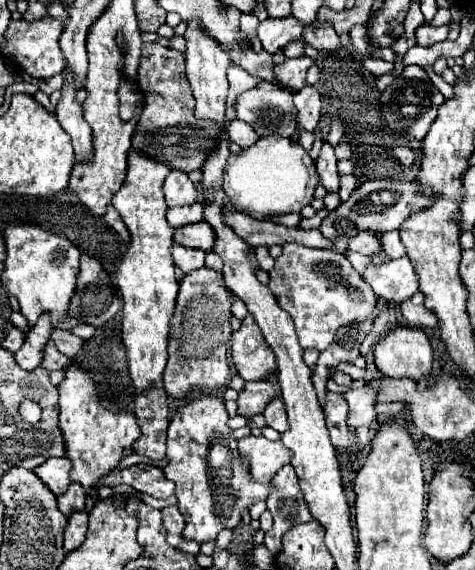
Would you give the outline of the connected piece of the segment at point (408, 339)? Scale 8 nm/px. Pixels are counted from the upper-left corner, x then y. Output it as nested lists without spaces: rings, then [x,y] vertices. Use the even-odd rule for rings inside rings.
[[[399,326],[383,336],[373,350],[375,366],[389,378],[423,378],[431,374],[433,350],[423,330]]]

